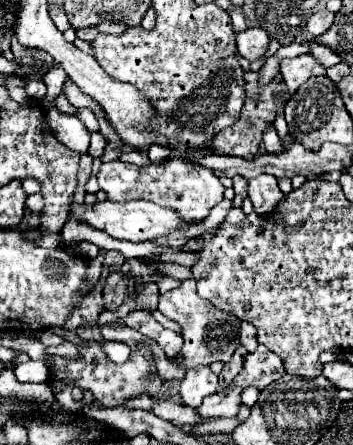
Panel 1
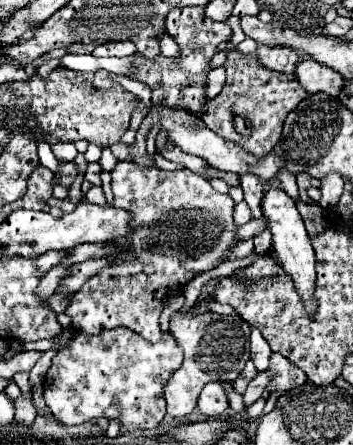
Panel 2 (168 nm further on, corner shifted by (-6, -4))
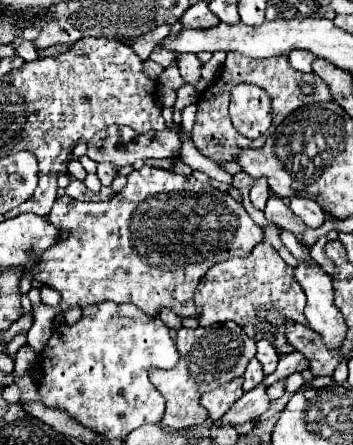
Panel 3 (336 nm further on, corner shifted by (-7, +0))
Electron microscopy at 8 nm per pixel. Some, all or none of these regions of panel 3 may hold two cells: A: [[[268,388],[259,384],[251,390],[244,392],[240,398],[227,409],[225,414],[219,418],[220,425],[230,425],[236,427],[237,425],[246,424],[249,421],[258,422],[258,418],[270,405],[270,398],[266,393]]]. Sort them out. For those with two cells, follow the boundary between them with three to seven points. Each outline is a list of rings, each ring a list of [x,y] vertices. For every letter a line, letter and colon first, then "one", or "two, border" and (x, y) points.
A: one

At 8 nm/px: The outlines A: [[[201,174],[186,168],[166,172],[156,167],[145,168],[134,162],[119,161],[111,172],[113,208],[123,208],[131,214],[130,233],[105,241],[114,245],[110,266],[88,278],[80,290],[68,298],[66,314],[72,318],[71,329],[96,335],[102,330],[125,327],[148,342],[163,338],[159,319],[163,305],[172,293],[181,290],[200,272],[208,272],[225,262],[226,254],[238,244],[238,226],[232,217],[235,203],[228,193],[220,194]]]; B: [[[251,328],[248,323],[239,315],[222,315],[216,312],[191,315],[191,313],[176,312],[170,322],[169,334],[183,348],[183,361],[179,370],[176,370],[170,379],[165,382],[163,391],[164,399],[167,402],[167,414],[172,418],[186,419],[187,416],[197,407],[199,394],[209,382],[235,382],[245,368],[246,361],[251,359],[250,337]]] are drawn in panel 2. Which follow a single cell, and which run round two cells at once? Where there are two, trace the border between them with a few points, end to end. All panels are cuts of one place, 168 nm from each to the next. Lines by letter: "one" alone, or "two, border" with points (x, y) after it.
A: one
B: one

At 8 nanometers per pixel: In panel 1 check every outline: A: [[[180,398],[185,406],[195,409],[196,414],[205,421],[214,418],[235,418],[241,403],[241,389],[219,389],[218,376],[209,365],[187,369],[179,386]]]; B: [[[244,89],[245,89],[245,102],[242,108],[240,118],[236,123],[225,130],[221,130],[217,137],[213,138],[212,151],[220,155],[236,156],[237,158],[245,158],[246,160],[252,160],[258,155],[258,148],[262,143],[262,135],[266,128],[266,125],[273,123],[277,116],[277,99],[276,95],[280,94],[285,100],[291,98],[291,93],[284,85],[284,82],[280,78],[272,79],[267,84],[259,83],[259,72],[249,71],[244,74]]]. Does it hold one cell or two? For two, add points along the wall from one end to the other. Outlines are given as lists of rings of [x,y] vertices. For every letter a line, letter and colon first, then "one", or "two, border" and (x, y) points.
A: two, border (219, 389), (208, 395), (194, 408)
B: one

